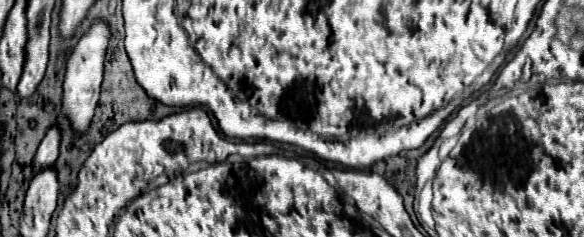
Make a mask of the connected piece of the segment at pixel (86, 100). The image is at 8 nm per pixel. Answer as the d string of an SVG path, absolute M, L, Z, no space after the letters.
M96 18L92 22L92 26L88 28L88 32L84 32L80 36L80 40L76 42L68 64L66 64L66 78L64 78L64 114L72 120L72 126L82 134L86 132L92 116L94 116L94 108L98 104L98 94L100 94L100 82L102 82L102 74L104 74L104 58L106 58L106 50L112 38L112 30L108 20L104 18Z

